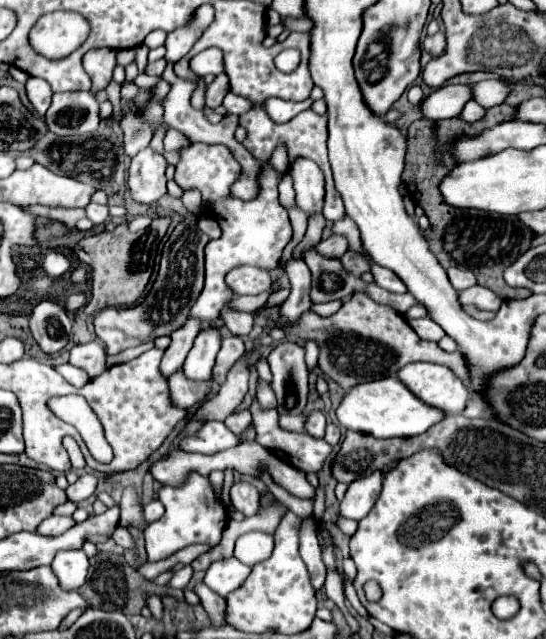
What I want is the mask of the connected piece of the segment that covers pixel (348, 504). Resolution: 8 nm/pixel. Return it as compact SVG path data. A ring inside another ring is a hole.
M374 470L372 474L354 480L348 486L348 490L340 502L340 514L344 518L362 520L370 512L370 508L374 506L378 494L380 494L382 480L384 480L382 470Z

